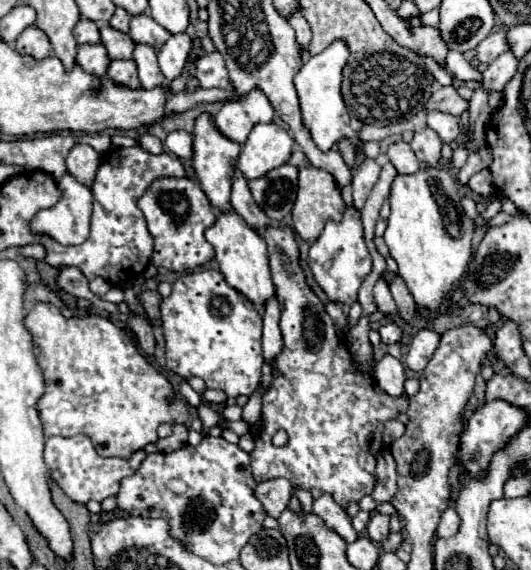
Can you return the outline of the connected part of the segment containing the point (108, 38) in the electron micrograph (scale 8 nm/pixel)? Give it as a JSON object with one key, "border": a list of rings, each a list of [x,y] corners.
{"border":[[[108,24],[100,26],[100,42],[108,52],[110,60],[130,60],[134,52],[134,44],[128,34],[116,32],[114,28],[108,28]]]}

